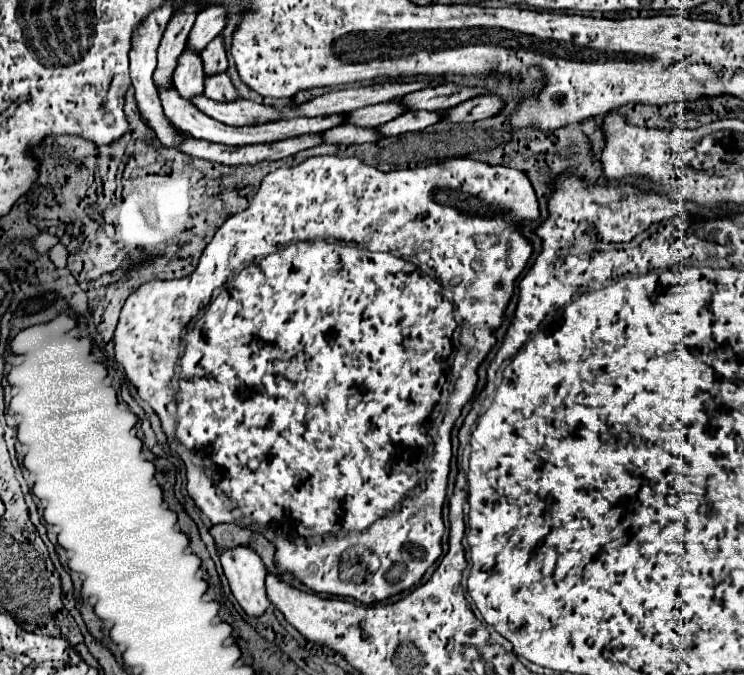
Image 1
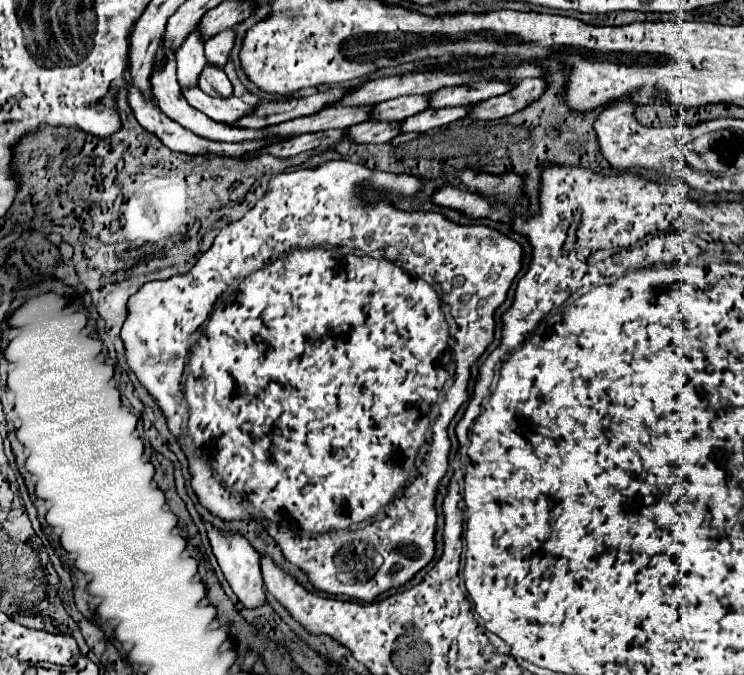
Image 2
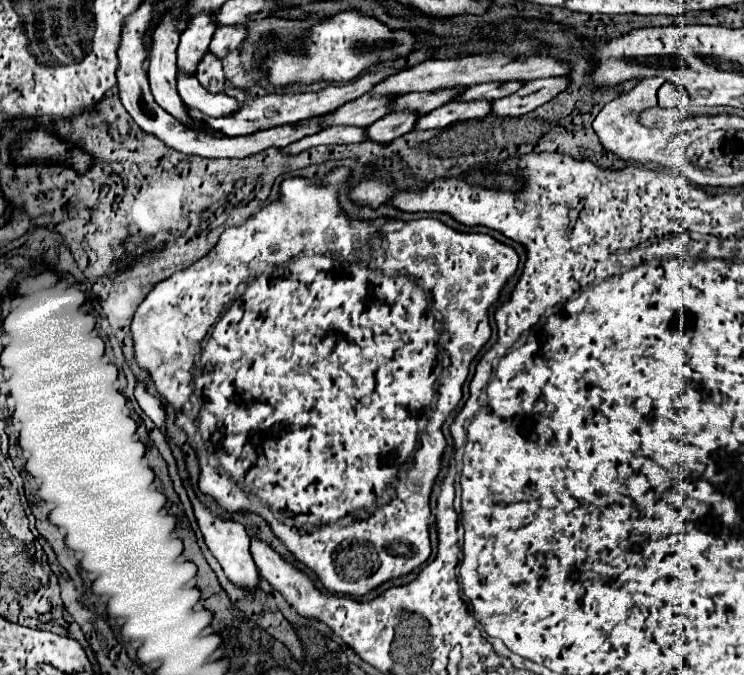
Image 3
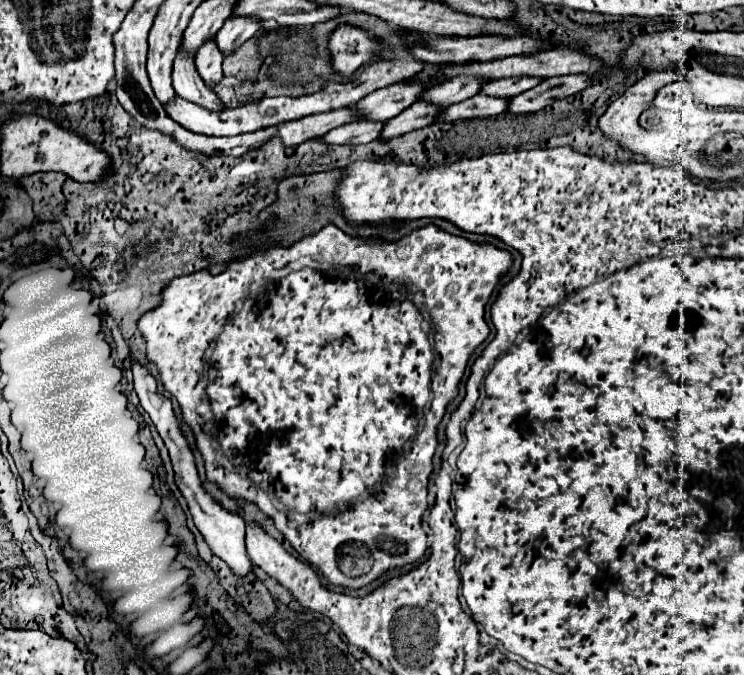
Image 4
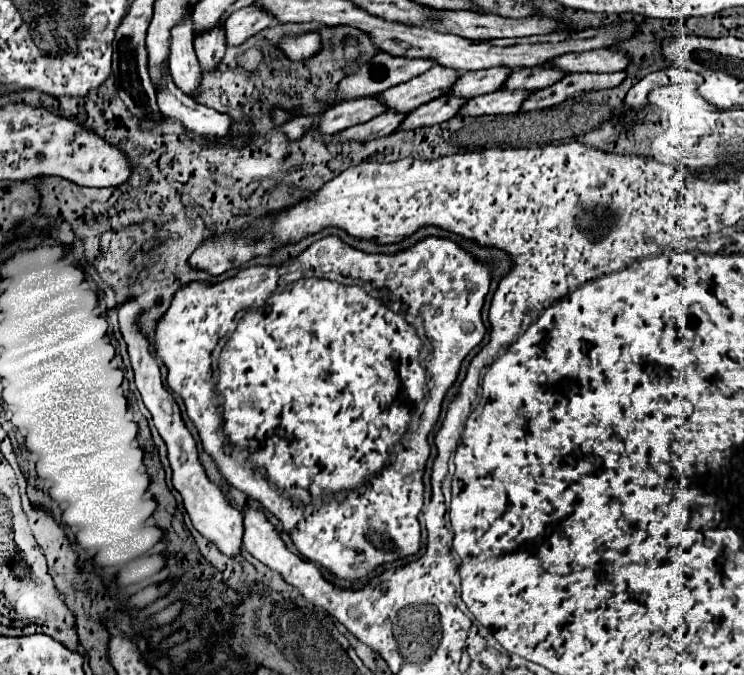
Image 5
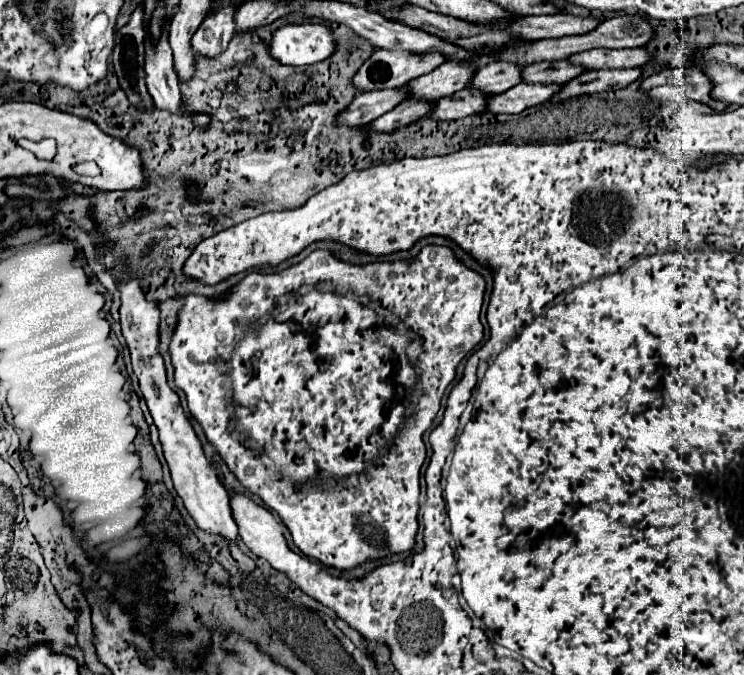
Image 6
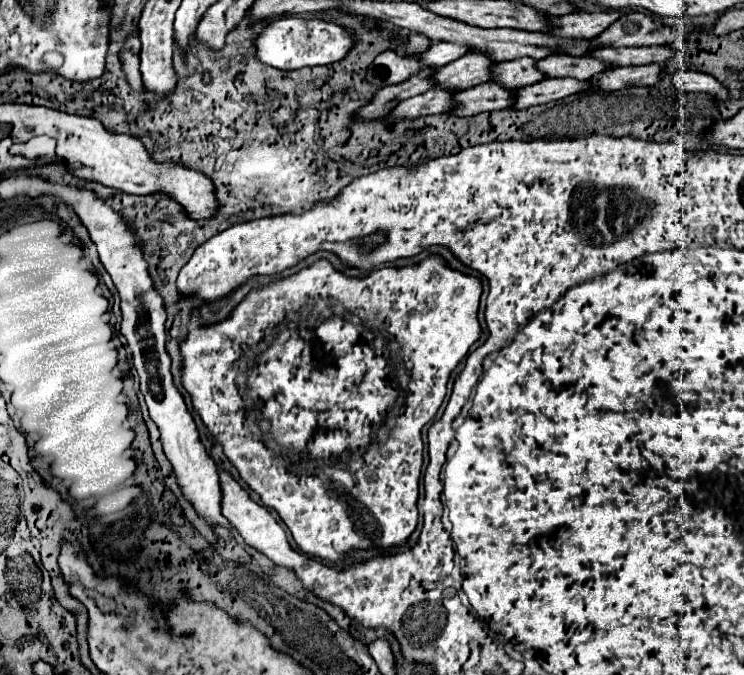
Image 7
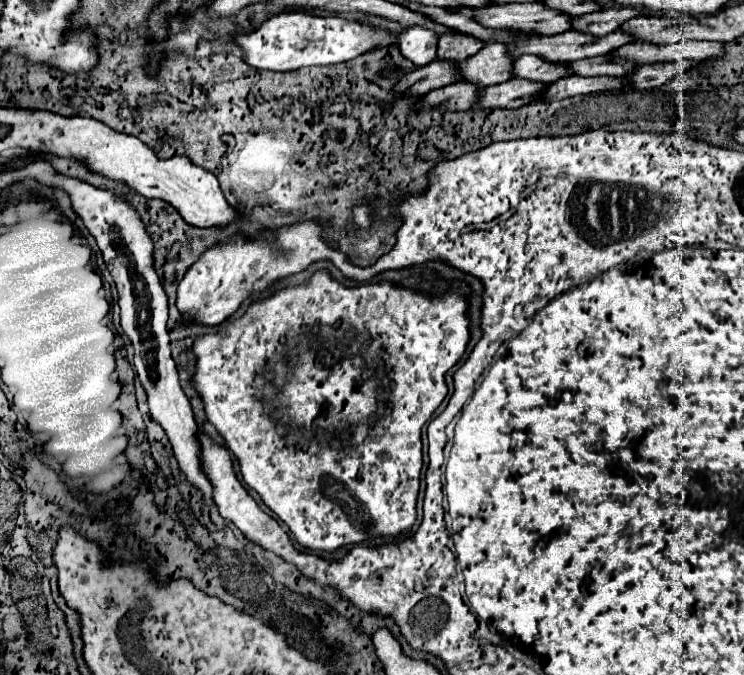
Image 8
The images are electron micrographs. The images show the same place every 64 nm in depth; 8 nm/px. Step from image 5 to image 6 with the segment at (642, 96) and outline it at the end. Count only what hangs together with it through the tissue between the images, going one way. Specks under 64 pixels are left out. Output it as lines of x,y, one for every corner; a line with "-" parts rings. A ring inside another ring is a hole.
672,70
652,74
652,76
648,76
648,78
642,82
642,90
650,90
650,88
660,86
660,84
670,84
670,80
672,80

